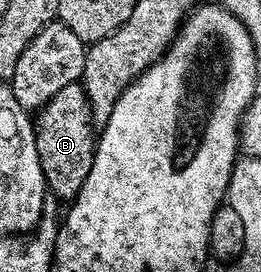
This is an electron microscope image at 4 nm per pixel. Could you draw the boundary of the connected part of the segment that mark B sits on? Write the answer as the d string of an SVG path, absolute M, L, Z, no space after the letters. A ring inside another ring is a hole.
M77 83L62 87L58 95L44 104L35 114L36 146L38 159L42 163L42 175L47 192L52 193L63 203L75 201L86 175L90 175L92 160L96 154L97 134L94 132L92 108L83 84ZM93 129L93 133L92 133Z

